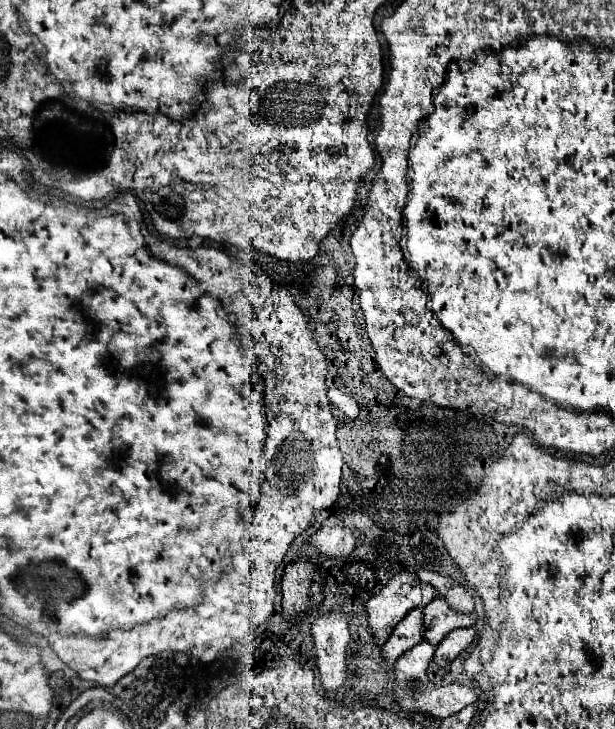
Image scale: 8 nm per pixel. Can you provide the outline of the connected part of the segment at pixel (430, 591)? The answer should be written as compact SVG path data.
M398 572L384 588L380 594L372 596L368 602L366 602L366 610L368 610L368 622L370 622L370 630L376 638L376 642L382 646L388 636L392 634L394 626L406 616L406 612L414 610L414 608L424 608L426 604L430 604L434 598L438 598L438 590L434 590L430 584L424 584L420 582L420 578L414 574L414 572Z

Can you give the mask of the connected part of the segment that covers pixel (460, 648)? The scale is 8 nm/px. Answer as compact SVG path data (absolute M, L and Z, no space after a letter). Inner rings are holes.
M458 628L454 632L450 632L438 646L434 652L434 662L438 666L448 666L460 652L464 652L472 642L474 642L476 630L474 628Z

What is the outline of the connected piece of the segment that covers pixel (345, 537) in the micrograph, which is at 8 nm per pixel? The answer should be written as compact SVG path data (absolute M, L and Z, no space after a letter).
M320 528L320 536L310 538L310 544L316 546L322 556L338 558L354 550L356 536L350 528Z

